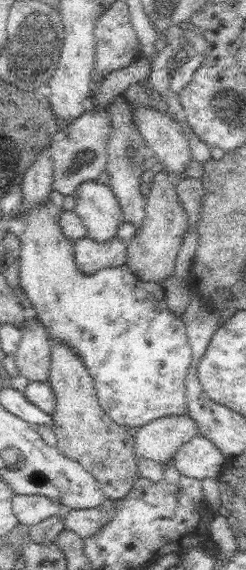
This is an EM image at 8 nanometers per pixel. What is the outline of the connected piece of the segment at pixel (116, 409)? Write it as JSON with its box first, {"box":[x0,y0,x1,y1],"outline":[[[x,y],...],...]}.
{"box":[17,205,191,431],"outline":[[[39,205],[35,209],[29,209],[29,211],[19,211],[19,219],[23,221],[23,233],[17,237],[19,243],[21,243],[21,251],[19,251],[19,281],[21,281],[21,289],[27,293],[27,299],[31,301],[33,309],[37,311],[37,319],[39,323],[47,329],[47,335],[49,339],[53,339],[55,343],[59,345],[65,345],[69,347],[73,353],[77,353],[77,357],[81,359],[87,375],[91,377],[93,385],[95,385],[95,393],[97,393],[97,401],[99,401],[99,407],[101,411],[119,427],[125,427],[129,431],[135,431],[147,423],[151,423],[153,419],[159,419],[159,417],[177,417],[177,415],[185,415],[187,413],[187,395],[185,395],[185,381],[187,381],[187,371],[189,371],[189,365],[191,365],[191,347],[187,343],[187,335],[185,335],[185,323],[171,313],[169,305],[167,305],[167,299],[165,299],[165,289],[161,287],[161,283],[151,283],[151,281],[143,281],[139,279],[131,267],[127,265],[121,265],[121,267],[105,267],[93,275],[85,275],[81,273],[81,269],[77,269],[77,263],[75,263],[75,251],[73,251],[73,243],[69,239],[65,239],[65,235],[61,233],[61,227],[57,223],[57,217],[59,215],[47,215],[47,209],[45,205]]]}

